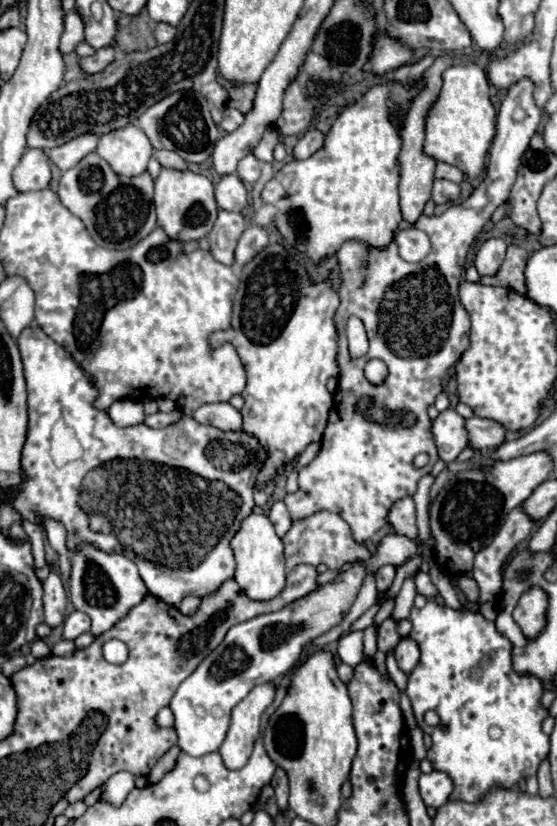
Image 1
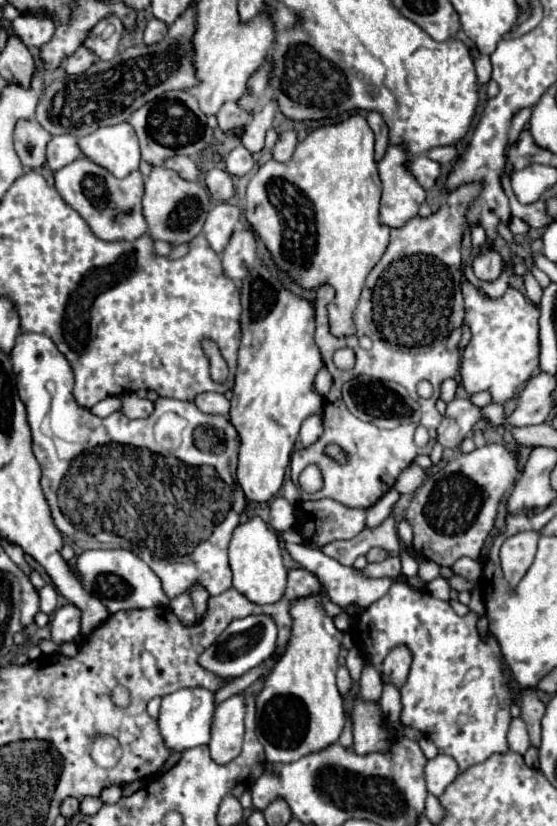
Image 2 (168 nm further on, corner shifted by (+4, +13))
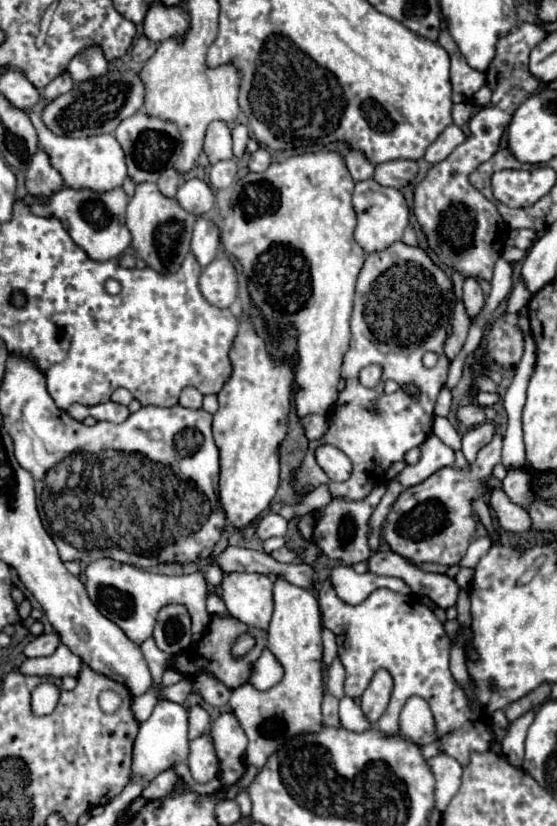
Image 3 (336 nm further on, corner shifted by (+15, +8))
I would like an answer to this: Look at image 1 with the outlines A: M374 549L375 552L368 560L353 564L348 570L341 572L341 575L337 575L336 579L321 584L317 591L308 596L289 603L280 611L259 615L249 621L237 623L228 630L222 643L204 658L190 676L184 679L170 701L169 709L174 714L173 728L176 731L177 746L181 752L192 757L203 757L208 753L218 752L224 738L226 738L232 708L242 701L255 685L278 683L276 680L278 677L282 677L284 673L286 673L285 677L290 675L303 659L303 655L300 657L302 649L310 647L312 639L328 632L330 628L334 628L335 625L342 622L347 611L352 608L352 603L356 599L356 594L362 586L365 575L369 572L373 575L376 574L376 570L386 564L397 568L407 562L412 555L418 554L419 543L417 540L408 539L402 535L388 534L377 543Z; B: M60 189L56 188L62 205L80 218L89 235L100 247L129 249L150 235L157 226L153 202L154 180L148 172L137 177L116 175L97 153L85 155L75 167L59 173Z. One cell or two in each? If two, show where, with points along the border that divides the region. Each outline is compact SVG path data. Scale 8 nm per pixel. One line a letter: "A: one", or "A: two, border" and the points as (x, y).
A: one
B: one

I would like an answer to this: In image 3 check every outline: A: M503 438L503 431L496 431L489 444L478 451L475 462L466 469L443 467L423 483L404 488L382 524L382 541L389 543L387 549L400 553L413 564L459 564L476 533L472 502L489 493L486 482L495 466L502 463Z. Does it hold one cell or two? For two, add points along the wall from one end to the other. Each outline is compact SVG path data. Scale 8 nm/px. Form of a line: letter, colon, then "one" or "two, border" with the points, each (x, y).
A: one

